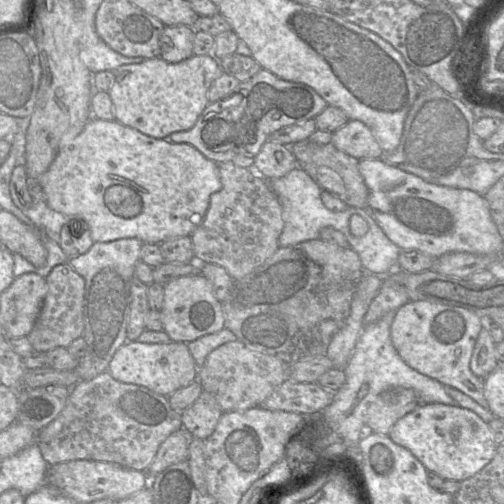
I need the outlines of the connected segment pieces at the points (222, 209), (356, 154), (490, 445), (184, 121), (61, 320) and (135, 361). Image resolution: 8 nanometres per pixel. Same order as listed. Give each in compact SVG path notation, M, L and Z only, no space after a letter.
M230 161L217 164L222 187L211 195L203 221L190 235L194 260L222 266L233 280L239 280L279 248L282 206L268 180Z
M349 120L333 132L331 143L358 160L381 159L384 154L371 129L359 120Z
M441 403L420 404L396 421L389 438L408 449L427 469L444 480L462 482L486 466L496 454L492 431L482 418L460 406Z
M212 54L192 55L178 63L169 63L161 57L149 58L141 63L121 65L112 72L114 82L108 93L113 103L115 120L156 139L167 139L174 132L192 128L210 103L208 91L211 84L224 73L219 60Z
M68 262L55 266L45 278L47 293L36 322L26 336L32 347L38 352L47 352L57 347L68 347L84 330L84 279Z
M127 341L114 353L107 371L118 381L145 386L157 394L169 396L196 380L198 368L185 342Z

